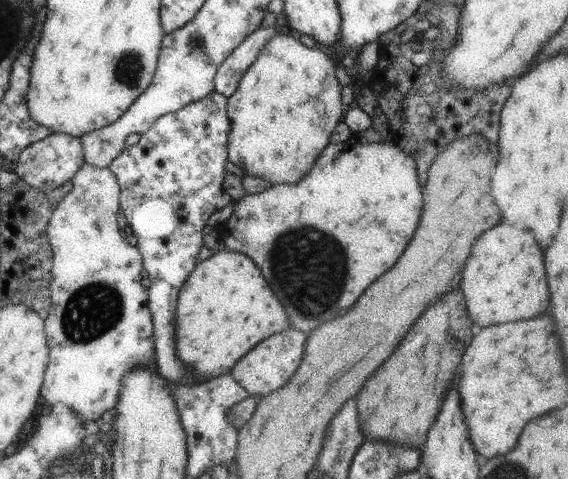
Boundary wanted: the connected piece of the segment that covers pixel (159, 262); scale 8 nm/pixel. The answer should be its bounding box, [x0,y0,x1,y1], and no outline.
[108,92,232,384]

